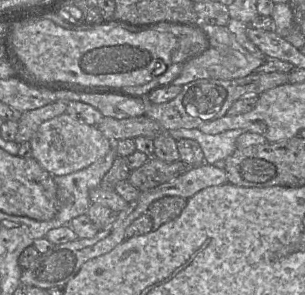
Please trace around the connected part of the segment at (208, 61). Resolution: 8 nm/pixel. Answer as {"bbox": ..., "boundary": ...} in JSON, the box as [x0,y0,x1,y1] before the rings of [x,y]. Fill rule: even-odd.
{"bbox":[172,19,265,86],"boundary":[[[197,19],[197,24],[205,34],[208,40],[208,48],[200,55],[193,57],[183,64],[182,71],[180,75],[174,79],[172,84],[184,86],[192,81],[199,79],[236,79],[245,77],[257,70],[265,61],[265,59],[260,59],[253,56],[246,49],[244,49],[236,40],[235,36],[229,31],[227,26],[217,26],[210,25],[206,23],[200,23]]]}

